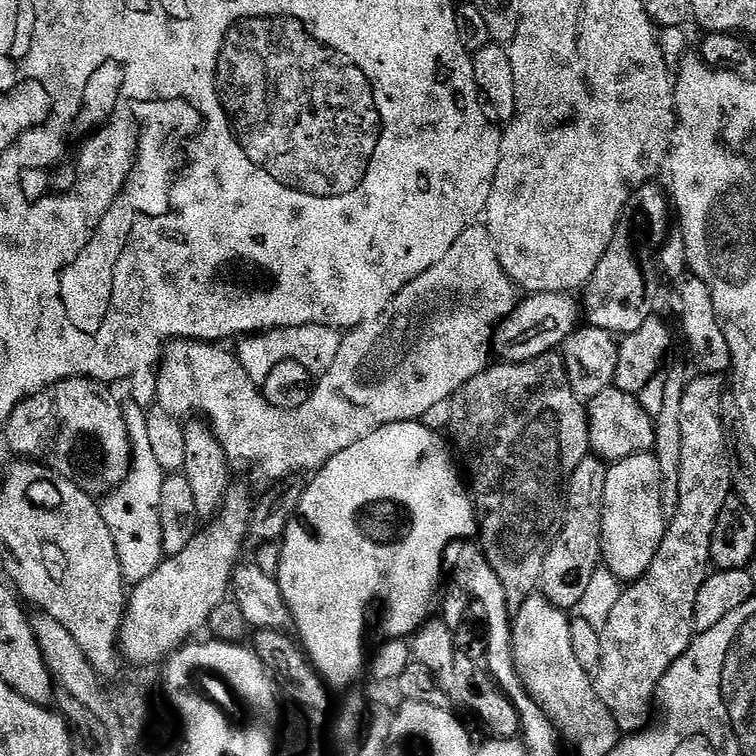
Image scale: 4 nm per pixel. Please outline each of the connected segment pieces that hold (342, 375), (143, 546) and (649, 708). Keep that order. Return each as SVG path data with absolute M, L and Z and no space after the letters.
M473 222L469 224L467 230L454 242L454 246L450 246L450 250L446 250L446 254L442 254L442 258L438 262L434 262L434 266L430 266L428 272L423 272L418 278L411 280L395 296L383 314L376 316L372 320L362 322L357 328L343 333L340 345L338 346L338 356L334 358L334 362L330 362L330 366L315 381L312 392L308 395L308 400L302 402L302 406L298 406L297 408L270 406L270 402L266 402L263 391L250 378L250 374L246 374L246 370L240 364L239 355L235 351L227 352L224 349L227 347L207 340L178 340L175 338L165 344L164 351L158 361L156 404L168 412L169 415L177 418L188 418L193 414L199 414L206 421L208 427L212 429L212 433L218 438L222 450L226 453L233 465L241 464L242 467L249 468L252 471L253 478L256 480L281 482L281 480L290 474L294 474L295 468L310 467L314 471L315 468L322 467L326 464L328 456L337 455L347 447L352 448L354 442L366 438L366 434L370 434L382 426L397 424L398 422L410 422L411 420L417 422L423 421L426 410L430 410L437 402L451 400L459 388L466 386L466 382L470 382L470 378L474 378L478 373L489 367L490 341L496 331L496 326L514 311L517 303L518 289L516 283L508 277L506 270L498 262L496 244L492 240L492 235L489 234L487 227L483 223Z
M129 432L128 437L132 443L132 469L114 491L103 497L100 513L102 518L106 518L106 526L110 526L125 577L129 581L139 582L147 578L166 556L162 522L159 520L159 503L166 473L154 458L148 434L144 436L144 432Z
M696 374L696 377L689 379L687 383L684 385L684 393L682 394L682 466L680 467L680 481L678 482L678 490L680 491L680 497L678 498L678 506L676 507L676 511L671 513L670 516L670 523L665 527L664 529L664 537L662 538L662 542L658 546L658 554L654 554L654 562L650 562L650 566L646 570L646 574L644 576L640 576L637 580L631 581L623 589L623 592L621 594L621 597L618 598L618 602L615 603L614 610L610 611L610 618L607 619L606 624L603 629L600 630L600 637L602 638L602 658L600 659L600 664L597 666L595 673L594 673L594 683L596 685L596 693L598 694L598 698L602 698L602 702L606 706L606 710L610 710L610 714L612 717L615 718L616 724L621 730L621 733L624 734L631 734L634 732L639 732L647 727L649 727L650 721L653 719L654 716L654 701L656 698L656 691L658 690L658 686L662 682L662 678L666 674L666 670L670 670L670 666L674 666L674 662L678 658L682 658L684 656L684 651L686 651L689 646L691 646L692 641L694 639L694 629L696 626L696 623L694 622L694 606L698 602L698 590L702 590L702 582L710 575L710 561L712 558L712 555L710 554L710 542L712 541L712 535L714 534L714 526L718 522L718 514L722 510L722 506L726 502L726 498L730 495L733 495L734 489L732 486L732 470L733 465L730 463L730 456L728 460L728 440L726 437L724 437L724 420L722 417L720 417L720 399L723 398L723 396L726 396L726 388L724 385L724 388L722 385L720 385L721 377L716 374Z

